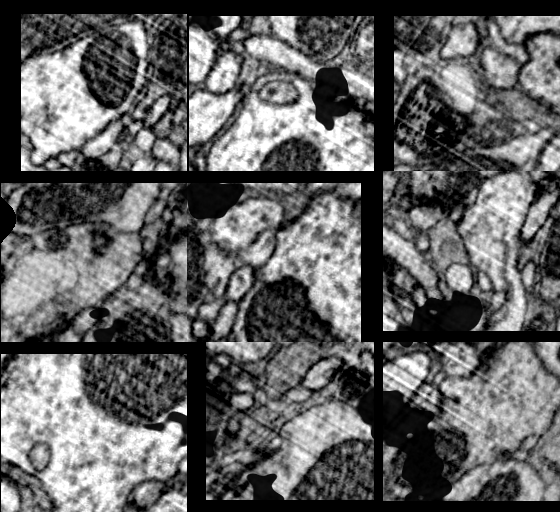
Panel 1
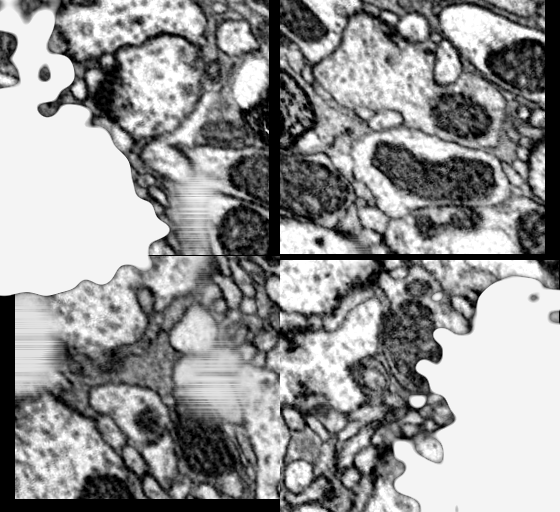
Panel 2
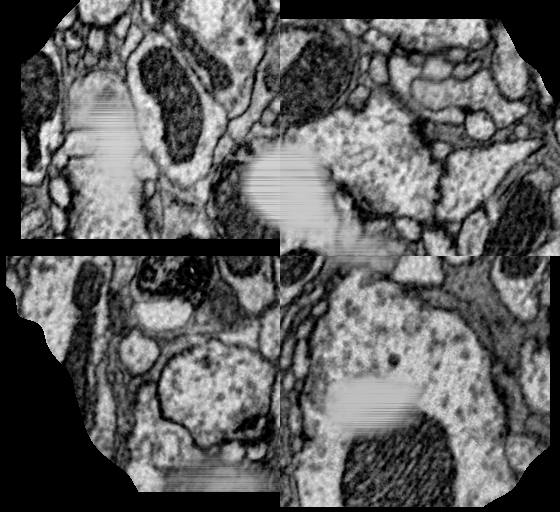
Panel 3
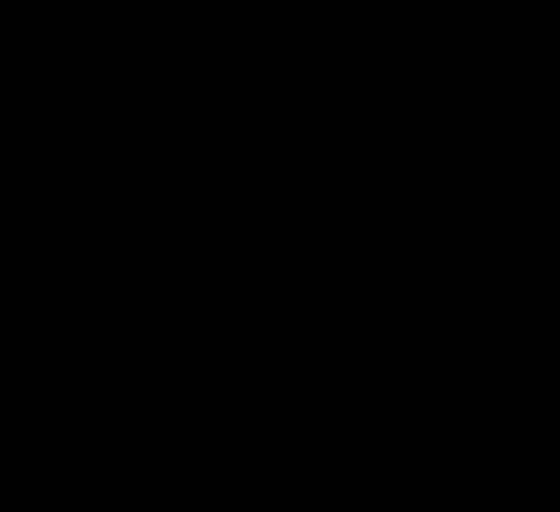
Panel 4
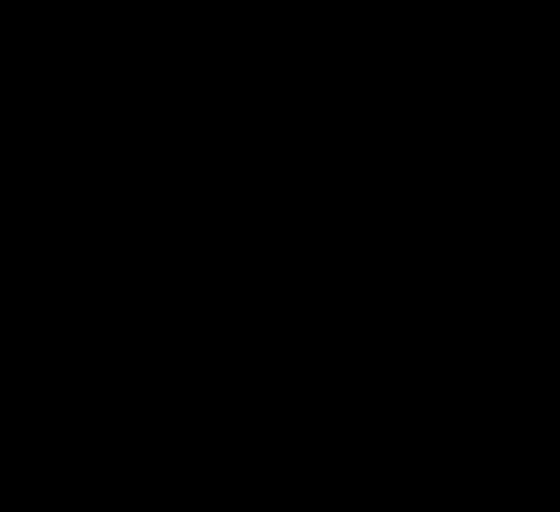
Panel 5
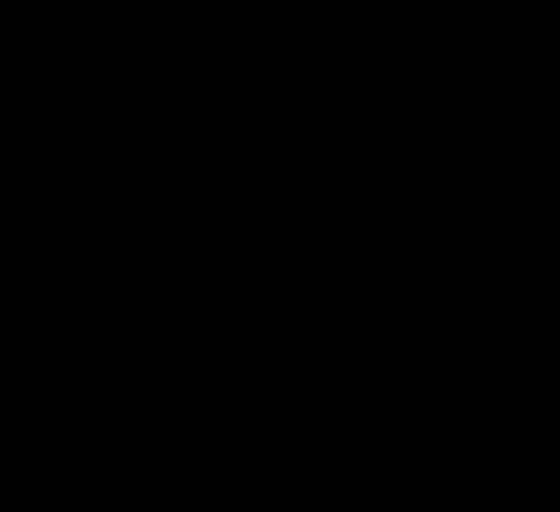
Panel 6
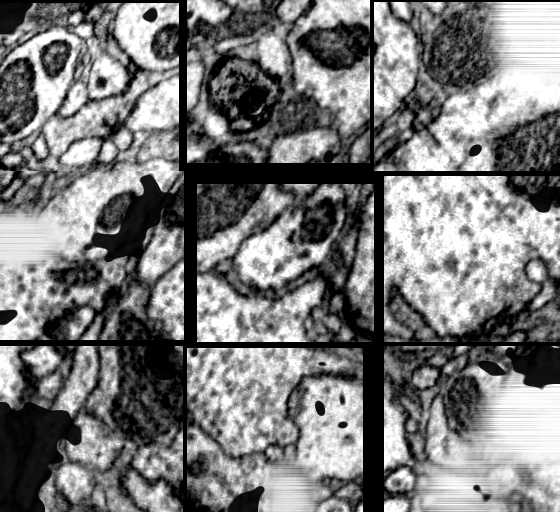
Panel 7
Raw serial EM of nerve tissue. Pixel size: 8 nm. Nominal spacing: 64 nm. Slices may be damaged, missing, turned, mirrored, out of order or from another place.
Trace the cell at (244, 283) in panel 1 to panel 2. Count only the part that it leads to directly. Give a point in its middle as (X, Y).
(133, 459)

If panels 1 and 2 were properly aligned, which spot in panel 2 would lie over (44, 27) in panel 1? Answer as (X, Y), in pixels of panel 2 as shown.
(304, 192)

